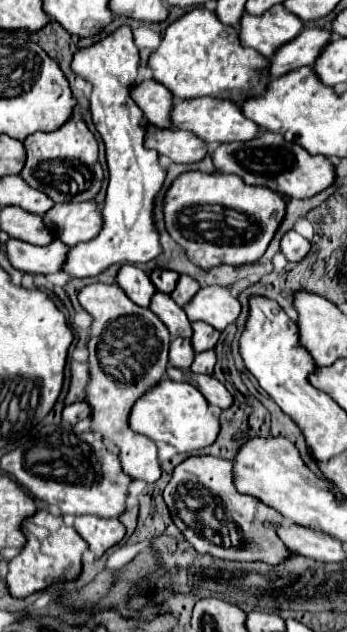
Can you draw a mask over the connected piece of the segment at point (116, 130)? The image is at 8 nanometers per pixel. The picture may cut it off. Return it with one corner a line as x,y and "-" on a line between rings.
121,26
117,32
109,34
101,42
79,50
75,54
71,68
77,76
93,84
91,94
91,116
99,130
109,164
109,188
103,206
103,230
97,238
77,244
67,256
67,266
63,270
75,278
97,276
111,268
113,264
133,264
149,262
161,256
159,230
153,220
153,206
159,190
165,184
167,170
159,164
159,154
145,148
147,120
135,100
131,98
131,88
137,84
139,50
133,42
129,26

